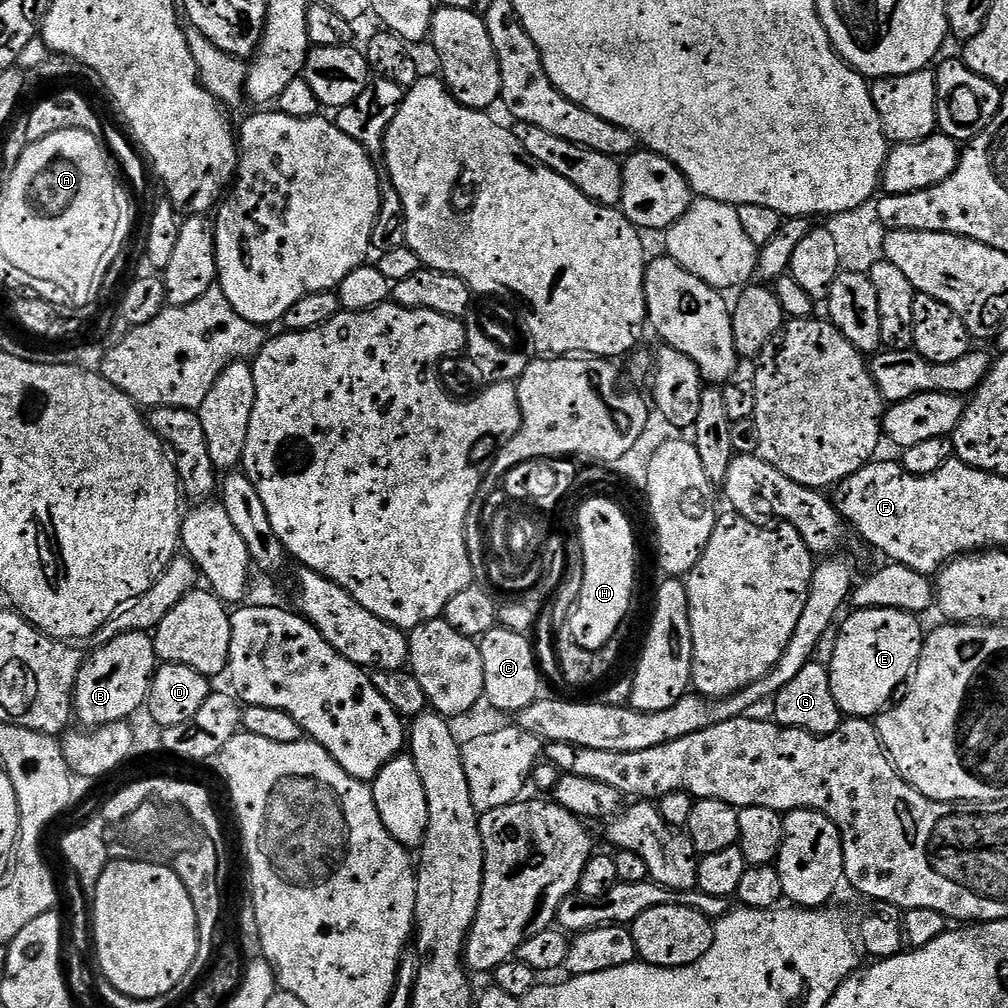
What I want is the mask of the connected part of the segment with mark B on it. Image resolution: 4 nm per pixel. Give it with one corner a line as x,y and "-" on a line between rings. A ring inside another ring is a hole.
123,632
112,640
103,641
100,649
92,657
85,659
76,676
76,690
74,693
74,716
81,720
85,729
101,728
119,720
128,720
135,712
141,711
148,703
148,691
158,667
156,642
146,632

